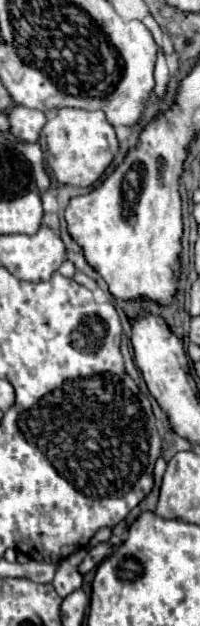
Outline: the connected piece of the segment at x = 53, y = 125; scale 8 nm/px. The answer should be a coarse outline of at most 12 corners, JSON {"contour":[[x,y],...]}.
{"contour":[[60,109],[40,133],[60,183],[90,187],[118,139],[102,111]]}

